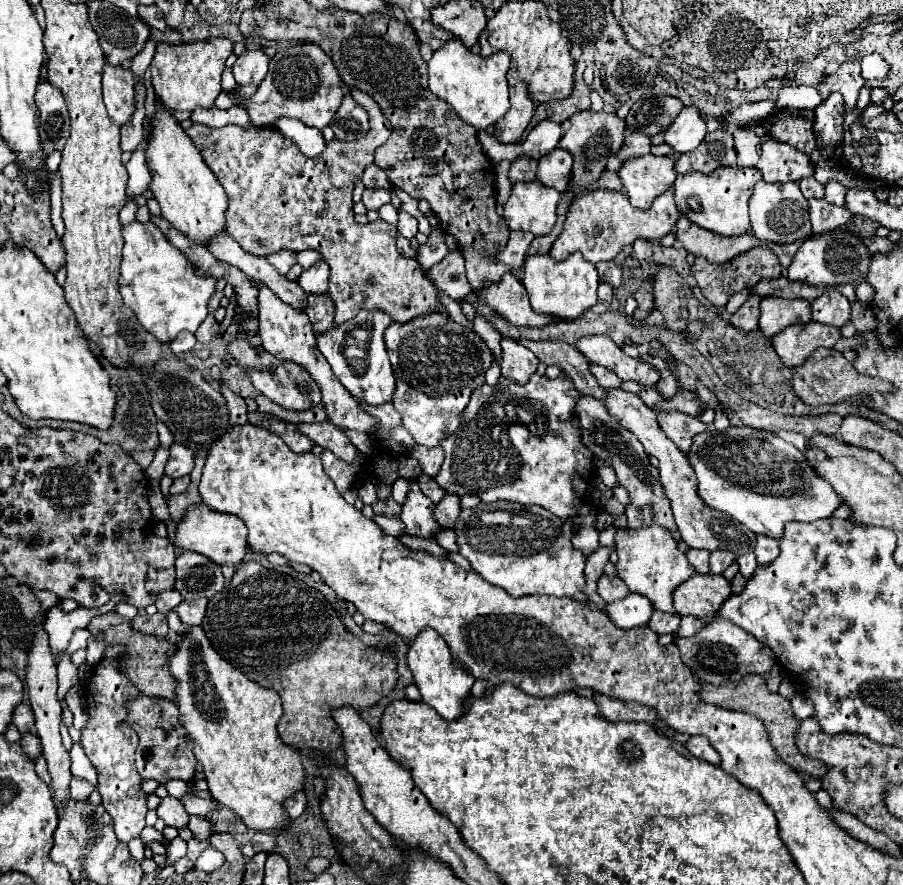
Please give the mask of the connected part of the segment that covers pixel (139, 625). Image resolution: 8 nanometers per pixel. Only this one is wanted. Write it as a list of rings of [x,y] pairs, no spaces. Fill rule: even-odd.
[[[153,614],[153,616],[147,616],[145,620],[141,620],[141,616],[137,616],[133,620],[133,626],[139,630],[139,632],[149,632],[149,634],[159,634],[159,636],[167,636],[169,634],[169,626],[167,626],[167,614]]]

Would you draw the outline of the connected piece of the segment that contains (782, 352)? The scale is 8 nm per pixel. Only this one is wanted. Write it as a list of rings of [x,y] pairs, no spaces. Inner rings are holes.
[[[809,322],[785,328],[781,334],[773,336],[773,348],[779,354],[781,362],[789,368],[801,366],[817,348],[831,348],[841,338],[839,328]]]

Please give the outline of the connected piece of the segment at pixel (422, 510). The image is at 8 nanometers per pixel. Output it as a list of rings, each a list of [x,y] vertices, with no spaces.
[[[411,480],[407,500],[401,506],[401,520],[407,526],[407,534],[419,538],[433,538],[439,524],[433,520],[435,504],[419,490],[417,482]]]

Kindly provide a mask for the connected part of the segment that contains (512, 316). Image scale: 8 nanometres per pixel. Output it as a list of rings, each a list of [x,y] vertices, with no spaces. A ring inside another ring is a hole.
[[[507,272],[499,284],[491,284],[489,288],[483,288],[475,294],[479,302],[491,306],[503,318],[519,326],[537,328],[555,320],[551,316],[541,316],[531,308],[523,284],[511,272]]]

